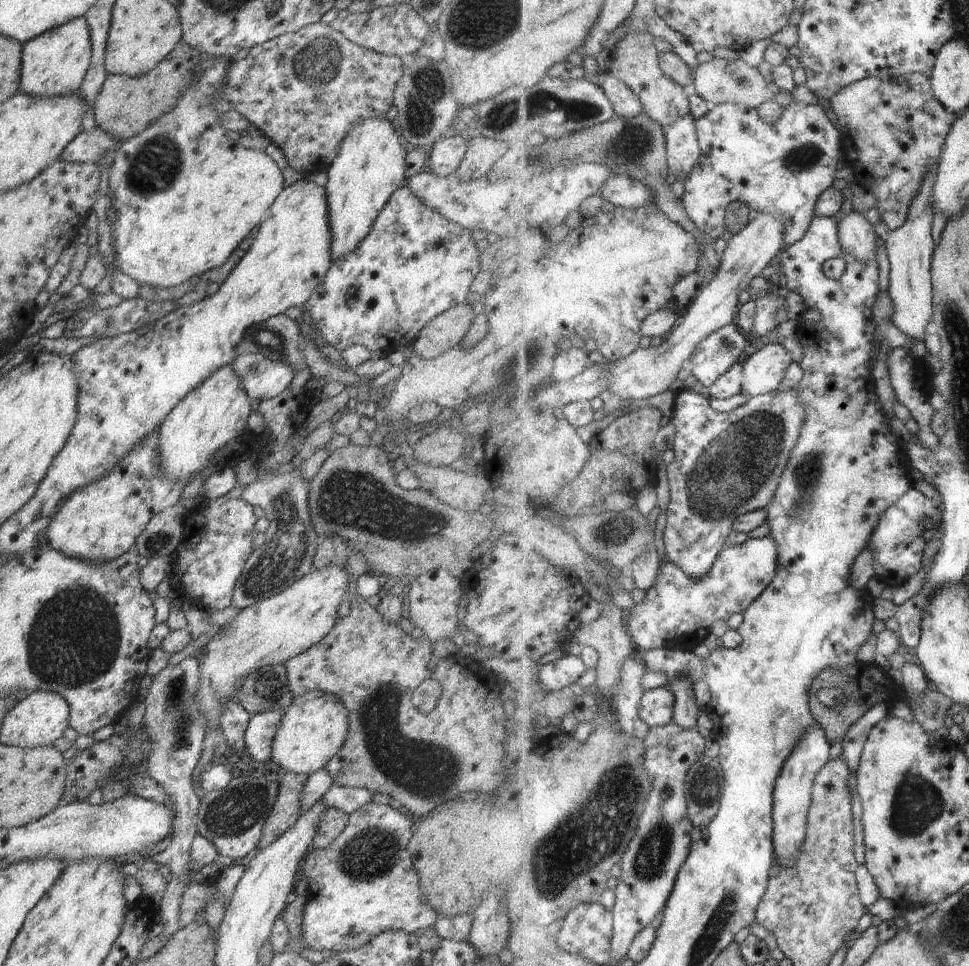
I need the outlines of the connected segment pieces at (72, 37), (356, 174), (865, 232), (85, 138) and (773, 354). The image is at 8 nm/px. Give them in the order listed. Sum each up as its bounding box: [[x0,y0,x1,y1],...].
[[19,17,91,99],[324,117,406,261],[839,211,878,261],[58,126,119,163],[744,343,794,397]]

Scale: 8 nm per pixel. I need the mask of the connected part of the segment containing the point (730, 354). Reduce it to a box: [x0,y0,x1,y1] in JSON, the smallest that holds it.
[689,323,748,389]

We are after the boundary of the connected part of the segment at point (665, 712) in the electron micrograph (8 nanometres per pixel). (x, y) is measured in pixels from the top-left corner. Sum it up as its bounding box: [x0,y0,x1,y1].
[640,687,676,727]

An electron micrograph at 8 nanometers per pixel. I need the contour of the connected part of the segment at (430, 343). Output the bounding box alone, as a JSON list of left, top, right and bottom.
[410,302,474,359]

